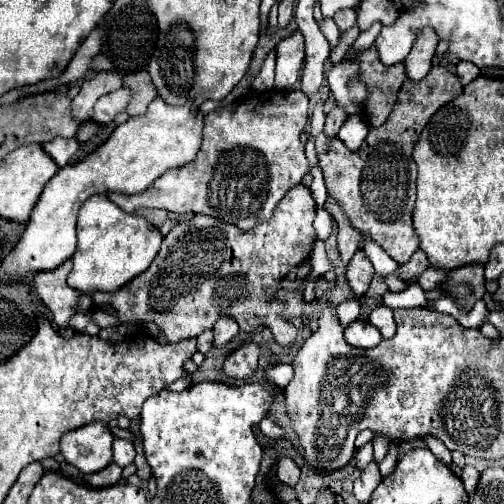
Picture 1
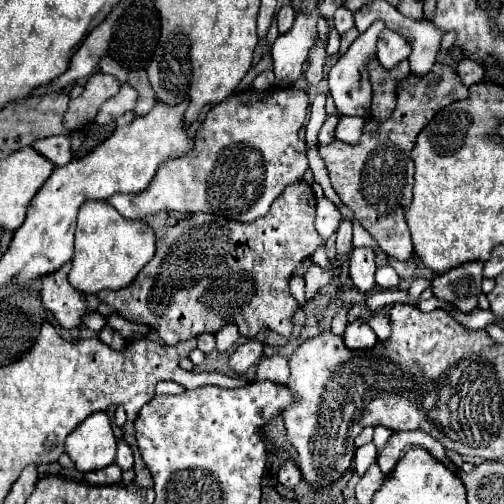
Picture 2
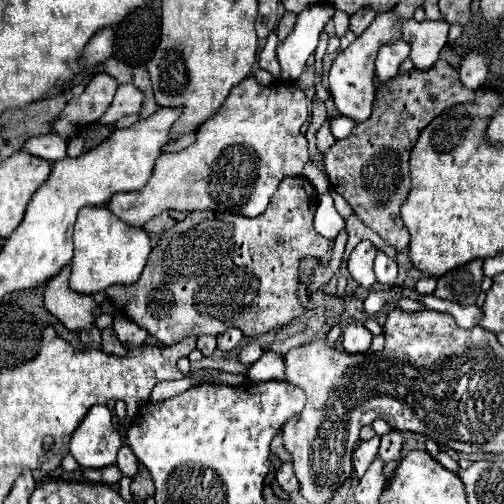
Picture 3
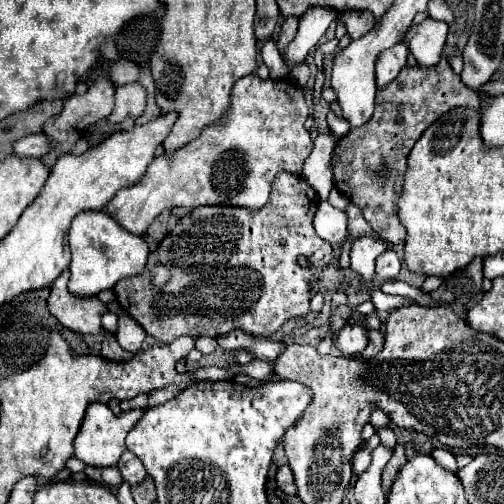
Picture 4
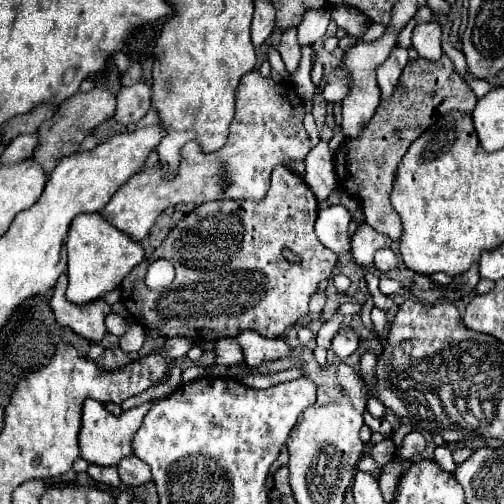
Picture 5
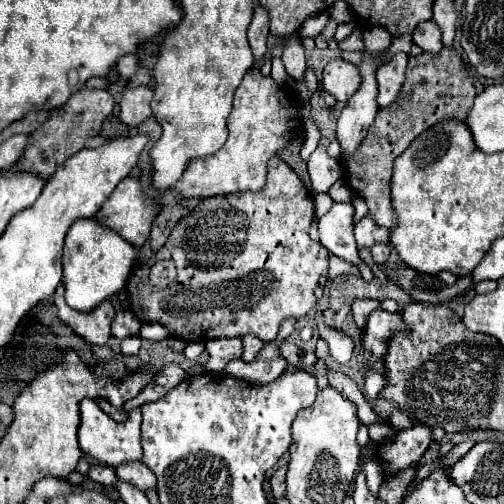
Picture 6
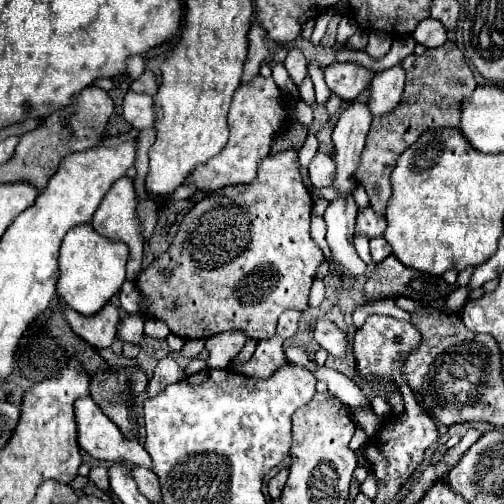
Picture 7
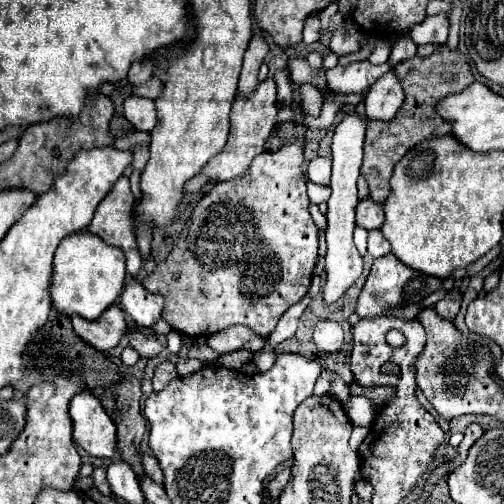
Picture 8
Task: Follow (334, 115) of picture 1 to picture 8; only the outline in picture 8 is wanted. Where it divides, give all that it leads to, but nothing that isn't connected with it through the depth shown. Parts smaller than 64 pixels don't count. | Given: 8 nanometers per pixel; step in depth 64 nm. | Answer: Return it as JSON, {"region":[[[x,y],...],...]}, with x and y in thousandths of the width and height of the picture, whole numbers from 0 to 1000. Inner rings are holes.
{"region":[[[639,310],[623,313],[611,329],[615,361],[635,365],[635,369],[655,369],[655,329],[659,329],[655,313],[639,313]]]}

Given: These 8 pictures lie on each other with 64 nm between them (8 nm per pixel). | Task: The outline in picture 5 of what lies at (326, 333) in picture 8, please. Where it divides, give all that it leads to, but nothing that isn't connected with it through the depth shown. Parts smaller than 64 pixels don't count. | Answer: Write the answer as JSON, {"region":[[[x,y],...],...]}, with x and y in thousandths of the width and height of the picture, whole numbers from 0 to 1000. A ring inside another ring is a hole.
{"region":[[[675,655],[663,671],[659,671],[659,698],[671,706],[675,718],[687,718],[687,710],[710,690],[714,683],[714,667],[702,655]]]}

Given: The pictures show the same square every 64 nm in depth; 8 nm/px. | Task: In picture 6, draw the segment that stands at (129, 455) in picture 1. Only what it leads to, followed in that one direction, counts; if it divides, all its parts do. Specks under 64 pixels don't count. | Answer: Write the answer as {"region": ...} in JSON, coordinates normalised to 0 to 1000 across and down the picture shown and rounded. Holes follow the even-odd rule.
{"region":[[[254,917],[254,921],[238,921],[230,929],[234,944],[250,956],[262,956],[266,964],[274,964],[282,976],[294,972],[310,972],[310,944],[302,940],[302,933],[286,921],[286,917]]]}

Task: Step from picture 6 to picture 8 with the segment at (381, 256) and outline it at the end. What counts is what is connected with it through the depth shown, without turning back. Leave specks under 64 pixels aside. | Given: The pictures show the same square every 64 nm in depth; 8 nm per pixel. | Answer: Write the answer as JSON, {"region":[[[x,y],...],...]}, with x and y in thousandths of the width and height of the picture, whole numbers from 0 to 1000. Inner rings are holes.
{"region":[[[734,456],[730,460],[730,500],[742,508],[742,512],[754,512],[762,504],[774,500],[774,484],[770,476],[758,468],[754,456]]]}

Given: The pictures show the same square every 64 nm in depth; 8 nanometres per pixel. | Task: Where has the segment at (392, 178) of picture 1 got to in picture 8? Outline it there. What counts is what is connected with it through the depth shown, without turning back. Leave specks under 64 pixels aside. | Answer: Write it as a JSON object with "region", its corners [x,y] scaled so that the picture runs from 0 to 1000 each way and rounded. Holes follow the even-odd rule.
{"region":[[[885,87],[873,91],[873,99],[865,99],[857,111],[849,115],[833,115],[821,111],[813,119],[802,119],[794,127],[782,131],[782,147],[794,159],[806,198],[794,210],[794,218],[786,222],[786,230],[770,242],[730,242],[730,258],[726,258],[726,282],[722,282],[722,325],[718,325],[718,345],[730,357],[734,369],[734,389],[746,401],[762,401],[774,385],[774,349],[782,337],[782,325],[825,286],[833,286],[845,274],[865,270],[885,270],[893,266],[893,246],[877,234],[865,230],[861,214],[865,206],[889,190],[889,187],[905,187],[917,175],[925,175],[929,167],[940,163],[940,151],[933,143],[929,123],[921,119],[921,111],[909,99],[893,99]]]}

